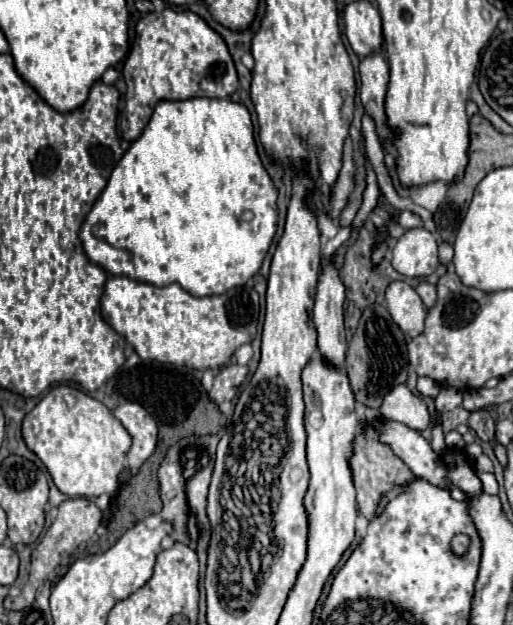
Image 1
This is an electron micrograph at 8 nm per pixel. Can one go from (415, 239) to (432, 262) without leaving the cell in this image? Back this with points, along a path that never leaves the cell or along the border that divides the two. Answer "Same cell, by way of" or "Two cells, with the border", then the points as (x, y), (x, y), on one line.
Same cell, by way of (423, 251)

